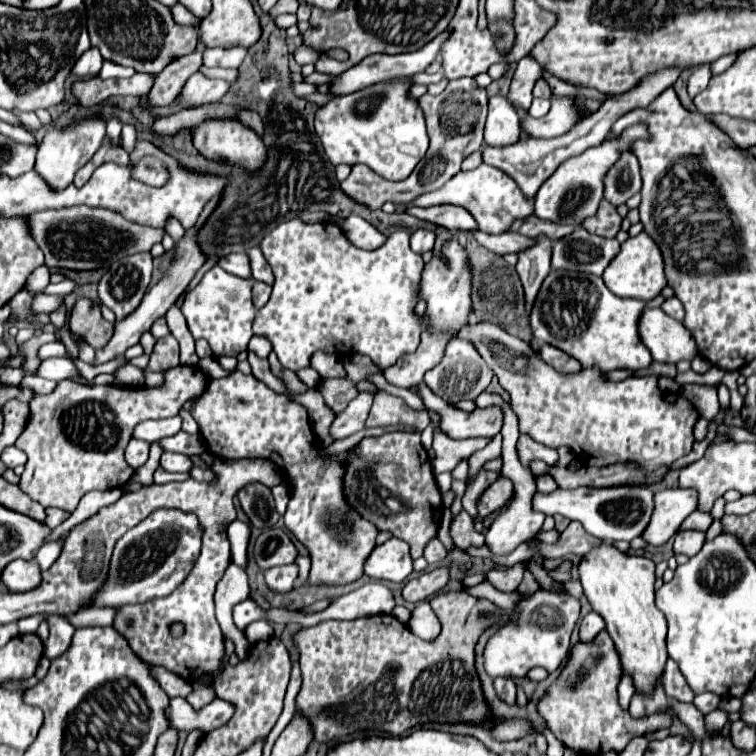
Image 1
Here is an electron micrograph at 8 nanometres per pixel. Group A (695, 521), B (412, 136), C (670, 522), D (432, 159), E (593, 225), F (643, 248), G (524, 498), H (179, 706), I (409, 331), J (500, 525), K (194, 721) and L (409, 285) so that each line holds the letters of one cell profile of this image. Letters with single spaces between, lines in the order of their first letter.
A
B
C
D
E
F
G J
H K
I L

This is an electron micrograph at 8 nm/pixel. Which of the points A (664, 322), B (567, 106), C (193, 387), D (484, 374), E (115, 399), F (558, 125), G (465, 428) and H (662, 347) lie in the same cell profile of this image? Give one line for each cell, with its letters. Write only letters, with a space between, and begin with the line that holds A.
A H
B F
C E
D
G

